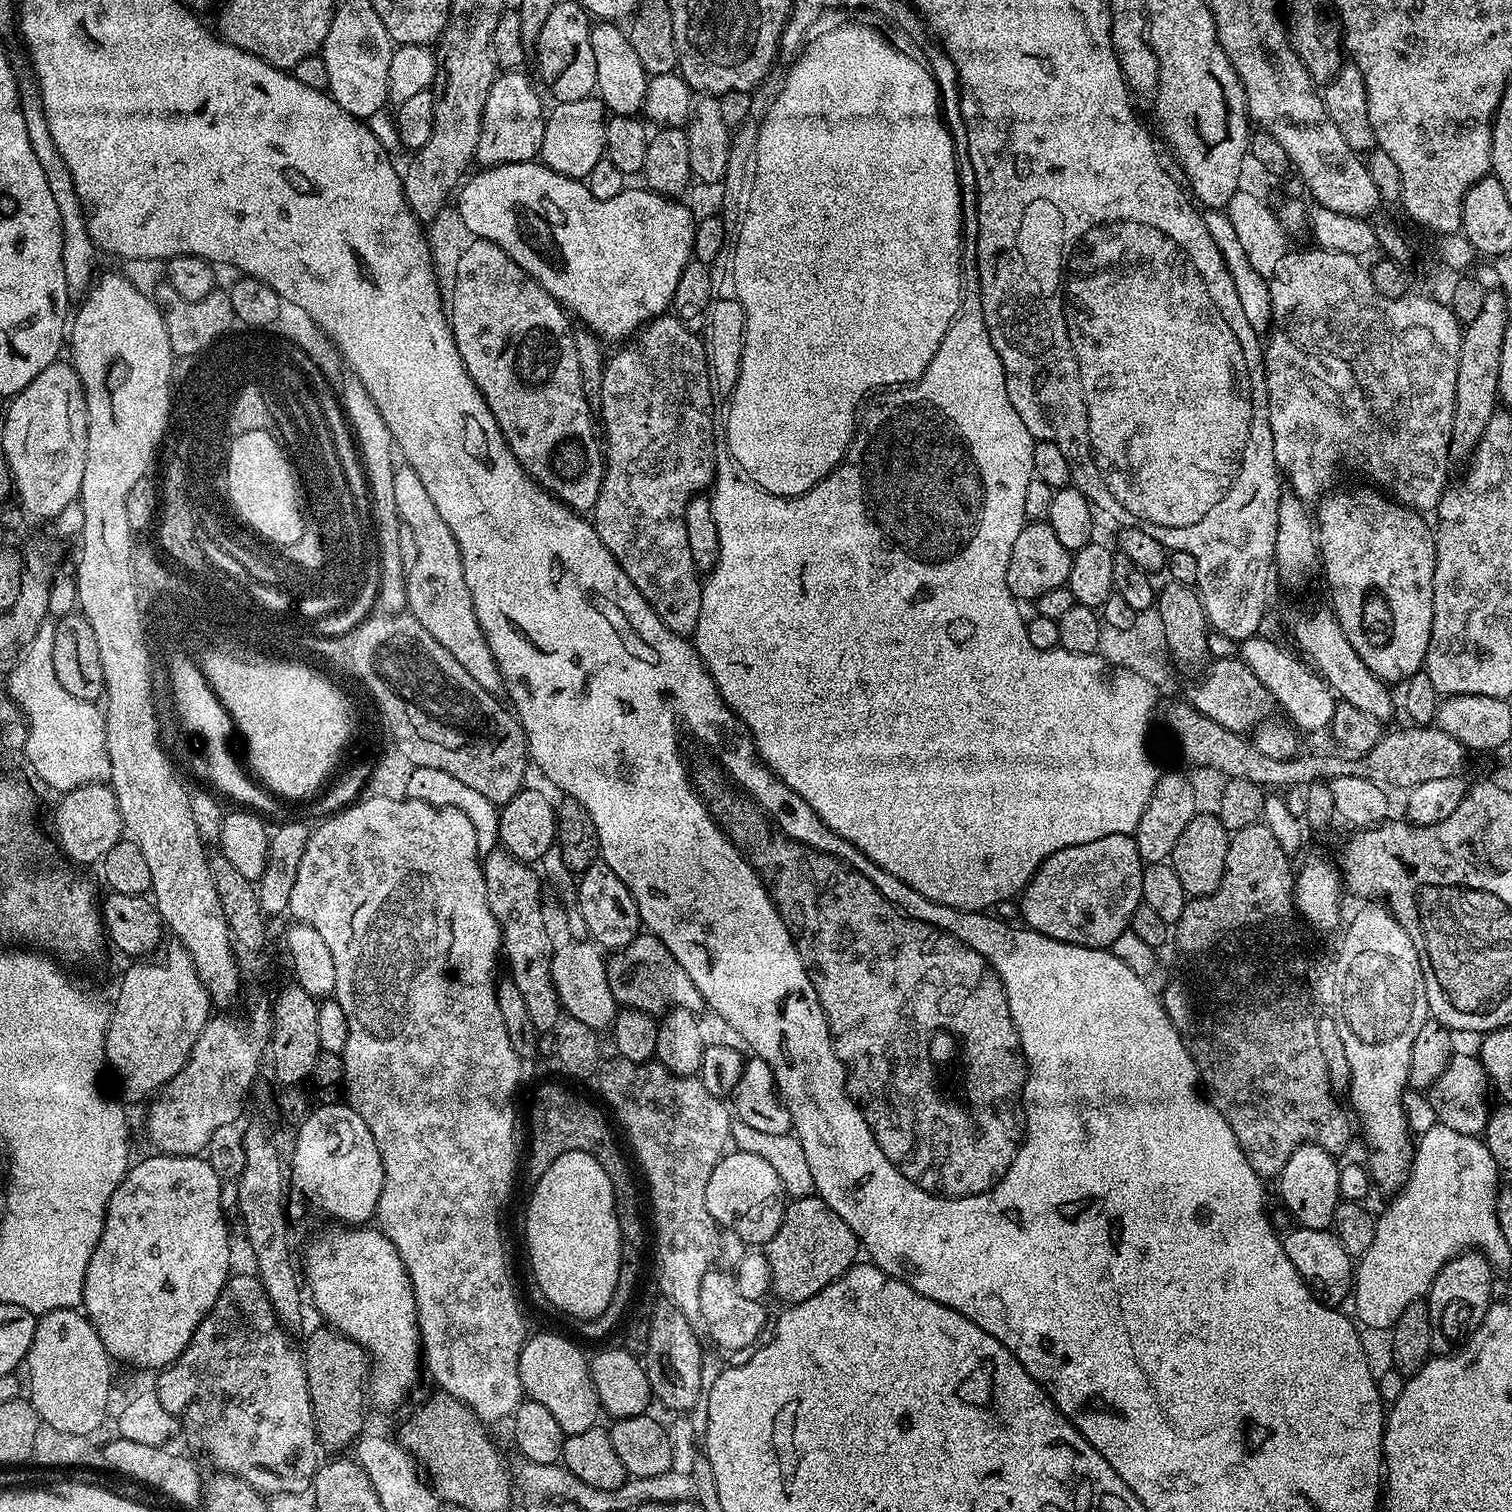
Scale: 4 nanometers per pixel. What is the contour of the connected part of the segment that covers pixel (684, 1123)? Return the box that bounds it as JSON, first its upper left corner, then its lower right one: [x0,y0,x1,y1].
[599,1059,734,1326]

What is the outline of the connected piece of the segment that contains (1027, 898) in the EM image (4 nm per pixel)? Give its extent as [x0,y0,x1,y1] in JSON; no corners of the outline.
[1020,834,1145,949]

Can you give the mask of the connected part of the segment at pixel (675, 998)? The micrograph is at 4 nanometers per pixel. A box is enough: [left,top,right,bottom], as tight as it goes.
[606,934,705,1014]

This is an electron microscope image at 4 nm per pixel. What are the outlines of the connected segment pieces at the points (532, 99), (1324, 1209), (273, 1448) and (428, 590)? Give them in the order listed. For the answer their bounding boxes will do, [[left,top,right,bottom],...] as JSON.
[[474,70,546,165],[1278,1142,1341,1228],[154,1275,318,1497],[394,466,506,694]]

